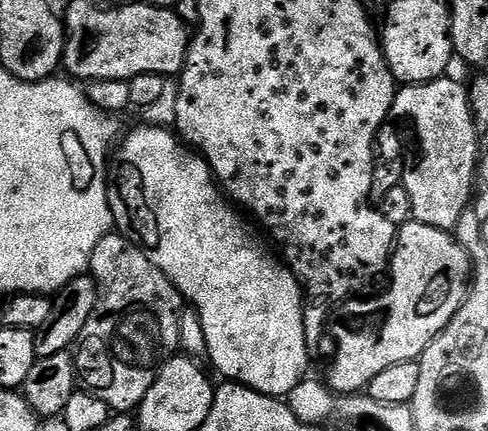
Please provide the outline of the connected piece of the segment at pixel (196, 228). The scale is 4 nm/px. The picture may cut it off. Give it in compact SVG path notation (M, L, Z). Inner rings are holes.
M144 125L137 127L125 140L120 140L117 151L117 176L112 176L111 190L109 192L109 204L113 210L113 221L116 230L125 238L130 239L159 269L177 286L186 300L191 302L192 310L196 311L199 321L203 325L203 337L207 337L207 359L217 366L217 371L226 380L241 383L245 387L255 389L264 395L274 397L288 397L291 389L299 385L301 379L306 378L309 367L309 351L311 344L305 340L305 326L303 325L303 309L305 308L305 296L300 279L293 276L293 272L276 254L268 255L261 248L261 243L249 232L247 224L241 220L242 212L236 206L231 205L230 200L223 194L218 182L213 178L213 170L209 167L209 162L205 156L198 155L192 147L186 145L172 130L166 129L161 125Z

